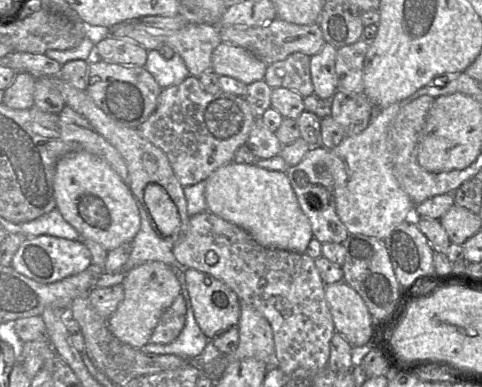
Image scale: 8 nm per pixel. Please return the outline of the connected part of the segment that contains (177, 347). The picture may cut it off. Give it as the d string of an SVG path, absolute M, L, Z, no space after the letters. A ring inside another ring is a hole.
M172 268L181 285L180 294L185 299L186 320L183 330L176 340L169 344L148 343L141 350L156 355L176 355L184 360L196 360L204 351L209 340L197 325L187 292L185 275L179 268Z

